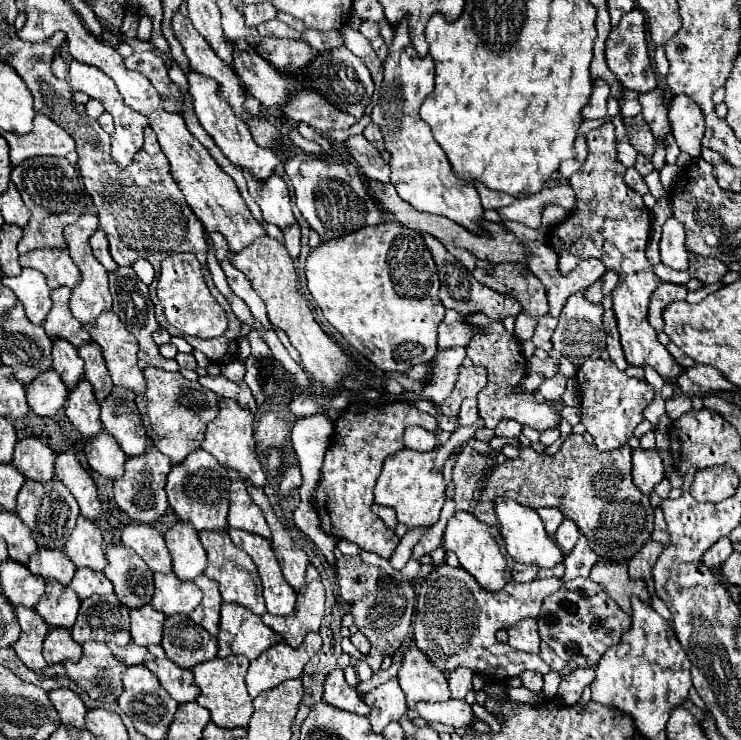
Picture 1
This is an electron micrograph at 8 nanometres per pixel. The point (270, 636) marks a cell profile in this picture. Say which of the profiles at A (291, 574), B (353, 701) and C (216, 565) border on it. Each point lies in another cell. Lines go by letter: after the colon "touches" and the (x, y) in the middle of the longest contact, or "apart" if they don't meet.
A: apart
B: apart
C: touches (243, 606)

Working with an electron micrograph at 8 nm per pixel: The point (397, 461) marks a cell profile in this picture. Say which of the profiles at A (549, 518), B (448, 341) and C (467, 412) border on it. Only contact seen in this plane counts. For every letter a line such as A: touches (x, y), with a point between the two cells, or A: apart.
A: apart
B: apart
C: touches (467, 426)

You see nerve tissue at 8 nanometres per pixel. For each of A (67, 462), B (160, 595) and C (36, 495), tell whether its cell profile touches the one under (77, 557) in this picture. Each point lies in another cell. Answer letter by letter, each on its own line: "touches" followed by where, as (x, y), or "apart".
A: touches (86, 517)
B: apart
C: touches (72, 530)

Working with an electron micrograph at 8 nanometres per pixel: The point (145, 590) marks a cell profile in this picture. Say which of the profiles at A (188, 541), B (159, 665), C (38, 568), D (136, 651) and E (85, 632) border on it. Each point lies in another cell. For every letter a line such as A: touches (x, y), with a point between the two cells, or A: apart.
A: apart
B: apart
C: apart
D: apart
E: touches (121, 602)

